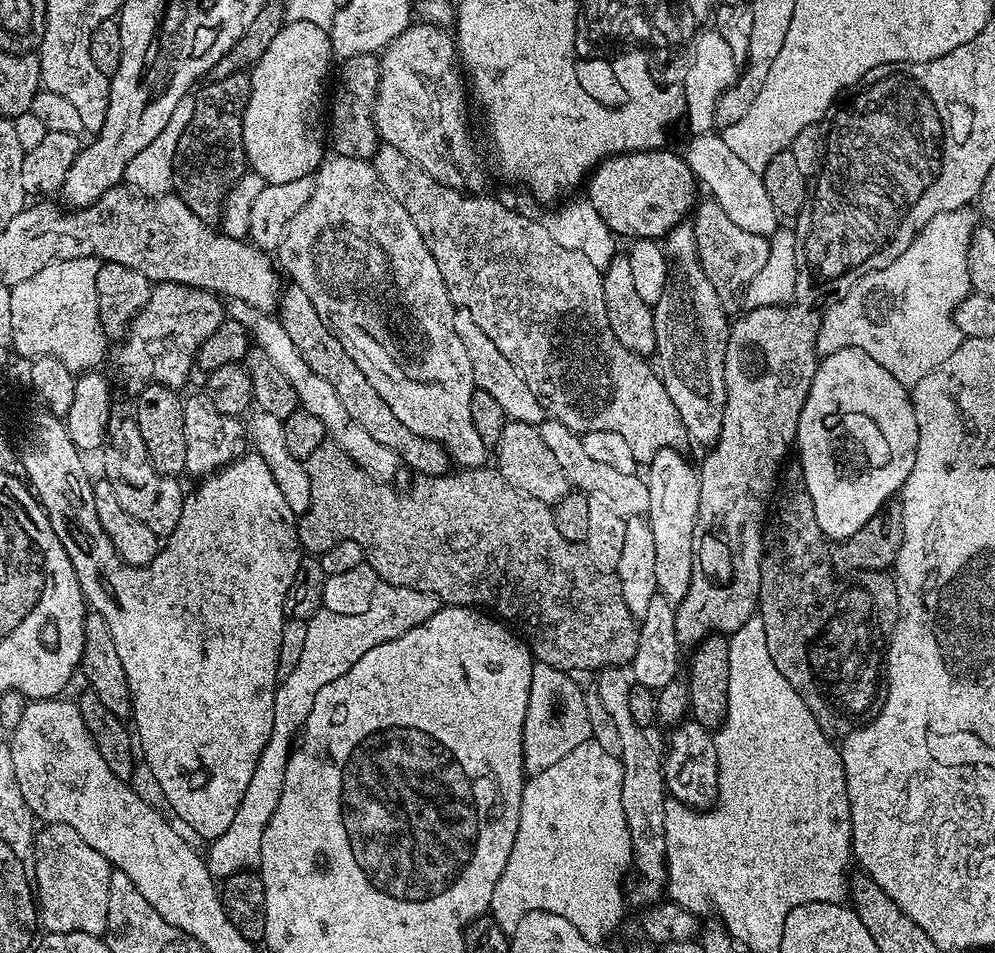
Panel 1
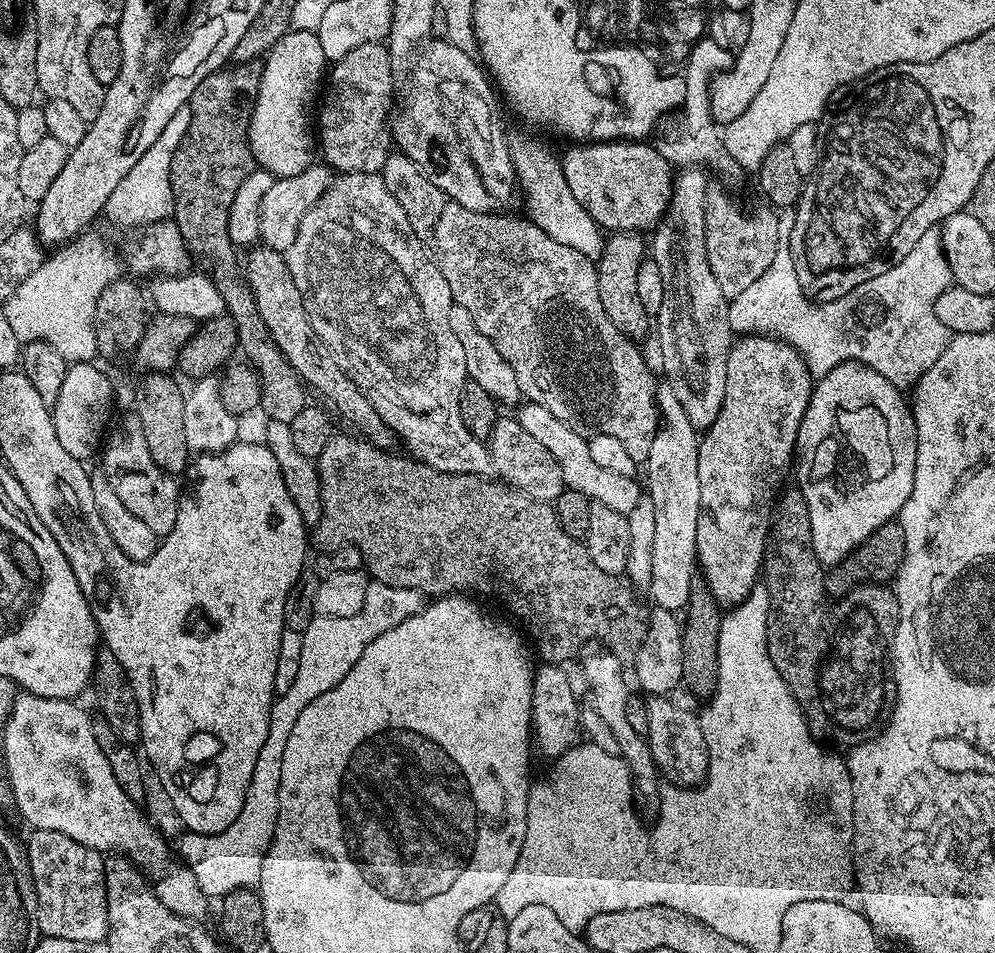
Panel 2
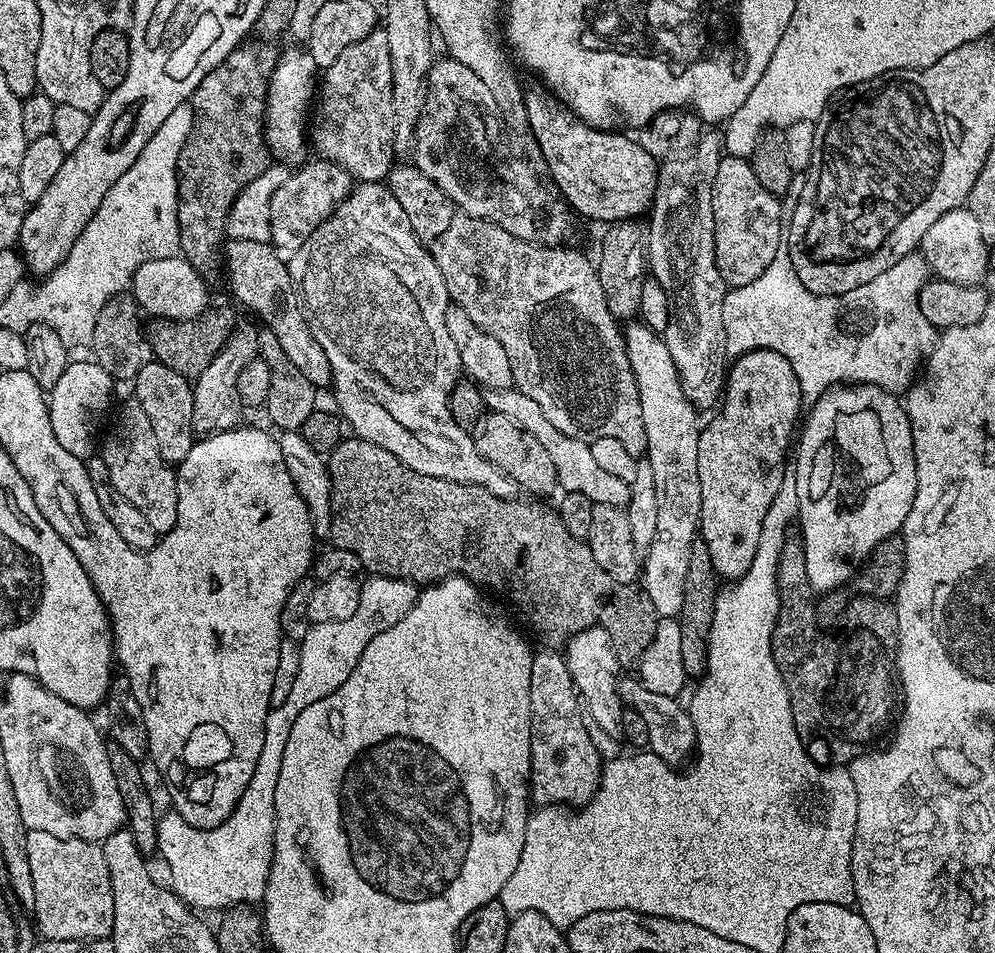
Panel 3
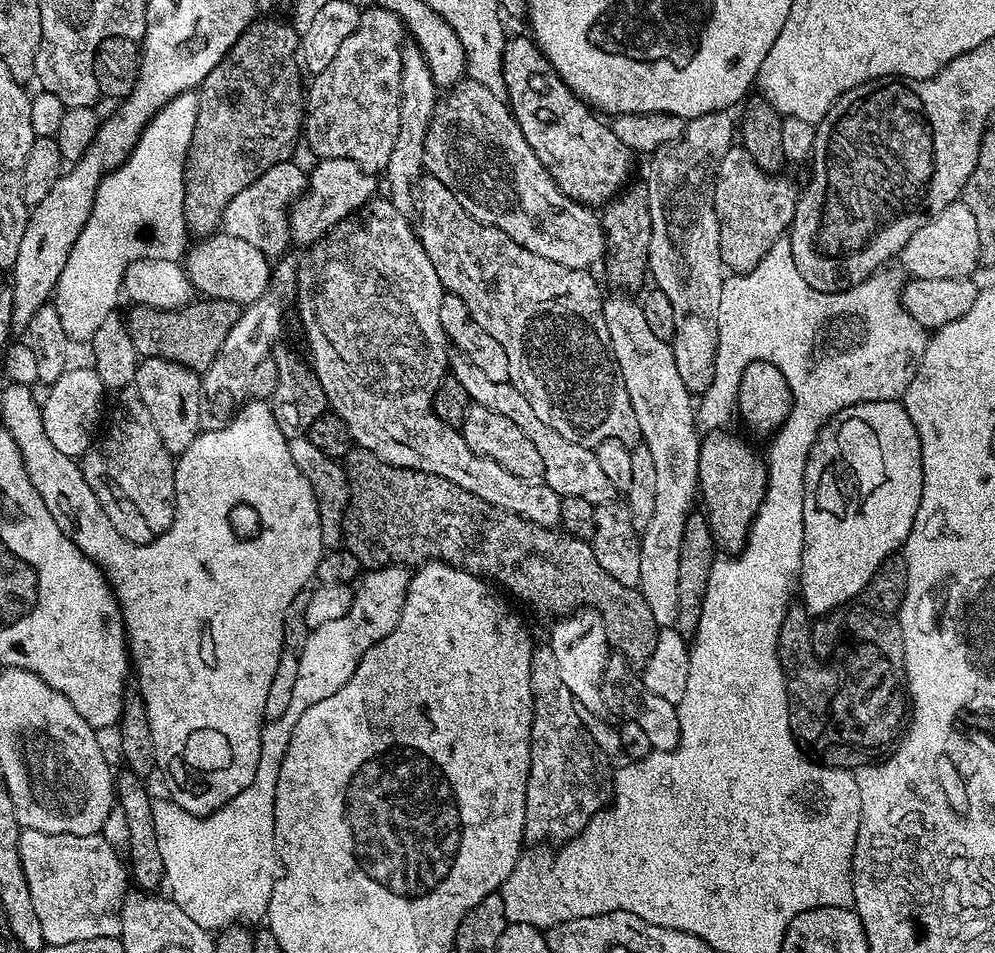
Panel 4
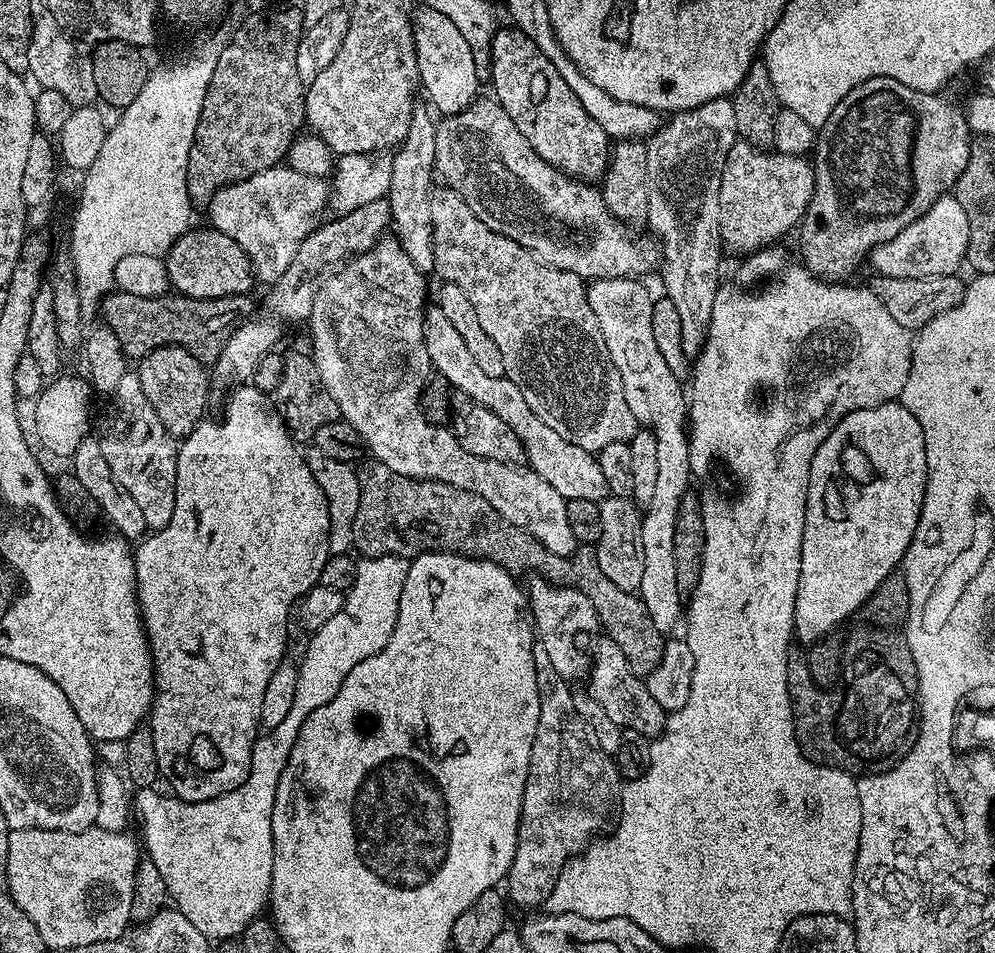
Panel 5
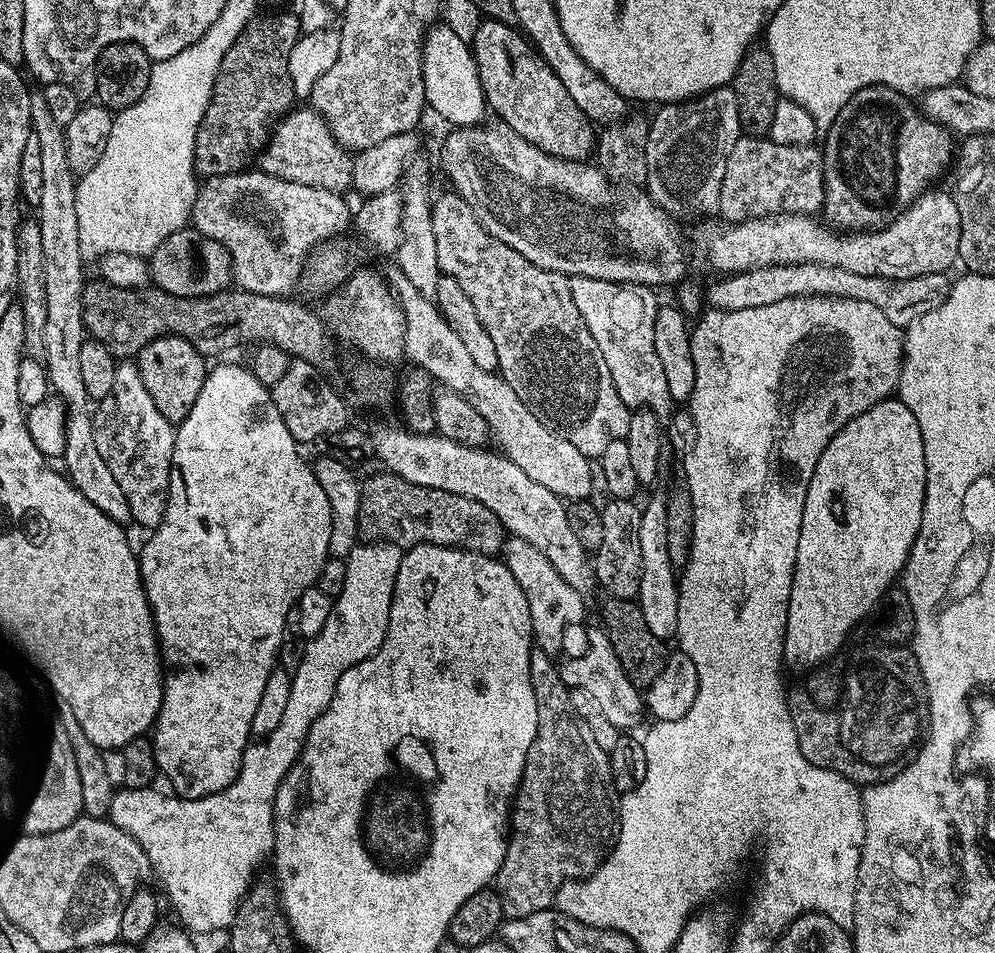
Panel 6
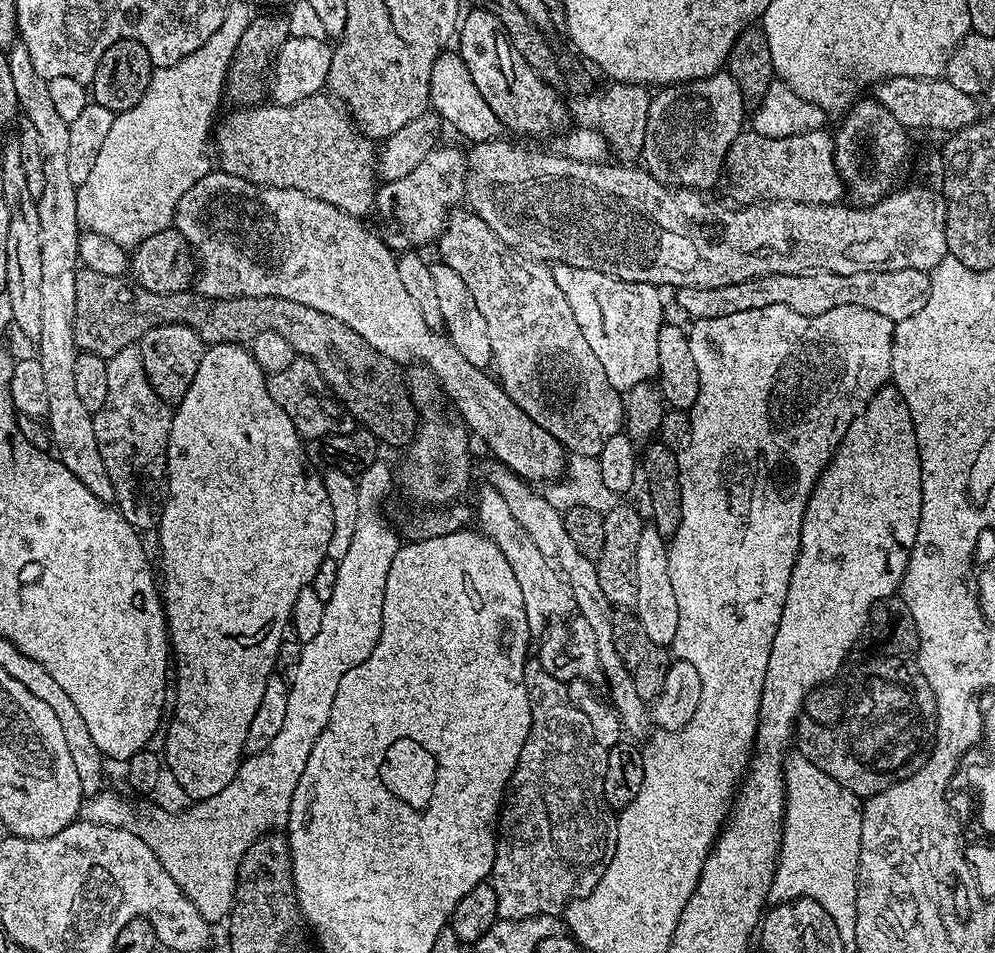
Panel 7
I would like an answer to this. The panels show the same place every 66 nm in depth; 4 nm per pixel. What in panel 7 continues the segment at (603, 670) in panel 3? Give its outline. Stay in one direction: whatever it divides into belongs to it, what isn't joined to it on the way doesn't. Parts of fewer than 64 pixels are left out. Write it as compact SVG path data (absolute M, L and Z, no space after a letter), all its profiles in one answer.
M484 486L476 504L474 503L474 516L478 521L479 531L489 536L498 546L498 550L502 550L502 554L506 554L506 562L510 562L510 570L514 570L514 578L522 590L522 602L526 606L526 622L529 633L543 633L553 618L563 617L560 615L567 608L568 610L575 609L570 587L566 586L561 578L558 578L558 574L553 573L550 562L546 562L546 558L542 558L542 554L538 550L538 542L534 542L534 538L530 538L530 534L526 534L526 530L522 530L522 526L518 526L518 518L514 518L514 514L510 514L510 506L506 506L506 502L498 494L498 490L494 490L491 486Z

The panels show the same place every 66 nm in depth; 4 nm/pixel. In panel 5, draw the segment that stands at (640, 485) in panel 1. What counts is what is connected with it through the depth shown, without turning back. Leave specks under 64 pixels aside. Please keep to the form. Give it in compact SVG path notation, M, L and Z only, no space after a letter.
M432 306L424 314L424 349L430 354L430 362L433 369L448 380L448 383L459 395L469 396L476 404L486 406L486 410L494 410L514 434L524 447L527 467L537 472L558 494L562 494L564 499L569 501L574 498L586 498L587 500L601 501L609 495L606 486L606 478L602 475L602 466L599 459L593 453L582 450L582 446L574 446L566 442L542 418L538 418L526 406L526 398L522 398L522 390L514 386L507 376L491 376L484 373L478 362L474 362L474 357L470 355L470 350L466 350L466 342L462 342L462 334L454 330L454 325L446 319L446 314L442 314L439 306Z

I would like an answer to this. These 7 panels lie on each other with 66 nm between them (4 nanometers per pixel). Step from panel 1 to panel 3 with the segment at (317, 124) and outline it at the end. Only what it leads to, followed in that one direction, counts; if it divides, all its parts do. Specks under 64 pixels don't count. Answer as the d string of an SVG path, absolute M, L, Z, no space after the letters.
M284 48L279 62L276 63L271 84L268 87L267 110L265 112L265 144L269 153L286 166L301 165L308 154L308 111L316 93L318 69L314 58L310 57L307 49Z

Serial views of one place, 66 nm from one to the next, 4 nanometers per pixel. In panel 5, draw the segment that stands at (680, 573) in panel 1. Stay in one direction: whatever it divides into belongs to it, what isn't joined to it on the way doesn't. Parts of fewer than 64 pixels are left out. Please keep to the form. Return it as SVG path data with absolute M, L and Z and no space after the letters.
M619 276L613 280L593 280L587 285L588 301L590 302L590 310L594 310L594 314L598 318L598 326L602 330L602 338L606 342L606 350L610 354L610 358L614 362L614 366L618 370L618 374L622 378L622 394L626 394L626 406L630 406L630 410L636 415L637 421L647 431L654 434L654 438L658 438L658 482L654 489L654 498L650 498L650 502L643 509L642 515L644 521L642 522L642 582L638 589L640 601L646 606L646 611L649 612L650 618L654 622L654 626L658 626L658 630L665 634L672 634L676 627L681 627L682 624L682 594L678 590L678 573L674 570L674 526L678 522L678 506L682 502L682 498L690 490L690 477L692 476L692 467L690 466L690 458L688 457L688 441L690 439L690 432L686 425L689 423L688 419L688 400L686 399L685 385L678 379L674 378L674 374L670 374L670 366L666 366L666 362L662 358L662 353L658 351L658 345L654 343L654 326L652 325L652 305L654 303L654 296L651 296L646 289L643 288L641 281L636 278L625 278Z

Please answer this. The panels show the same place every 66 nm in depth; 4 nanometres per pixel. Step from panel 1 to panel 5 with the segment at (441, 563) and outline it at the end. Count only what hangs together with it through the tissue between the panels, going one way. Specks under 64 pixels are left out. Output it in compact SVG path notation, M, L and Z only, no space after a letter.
M371 462L359 469L361 501L353 522L353 545L361 557L402 556L411 558L424 552L455 552L474 560L489 560L513 574L543 574L557 586L575 586L586 593L600 613L607 639L618 642L632 671L646 678L662 662L665 633L654 626L646 606L636 592L614 586L598 566L593 549L581 547L571 558L552 554L530 534L515 528L486 498L470 490L455 488L437 480L419 480Z

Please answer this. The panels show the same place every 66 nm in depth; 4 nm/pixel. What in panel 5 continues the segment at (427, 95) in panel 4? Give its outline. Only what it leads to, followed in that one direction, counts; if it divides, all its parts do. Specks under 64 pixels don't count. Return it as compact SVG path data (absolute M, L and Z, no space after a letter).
M427 103L413 104L410 130L406 130L406 138L395 149L392 156L390 190L386 197L392 211L392 224L394 229L396 228L394 238L399 241L400 248L406 250L410 262L414 262L414 266L419 272L425 274L431 273L434 269L430 198L434 191L432 176L434 177L436 172L434 146L436 145L437 121L432 120L431 115L433 116L433 113Z

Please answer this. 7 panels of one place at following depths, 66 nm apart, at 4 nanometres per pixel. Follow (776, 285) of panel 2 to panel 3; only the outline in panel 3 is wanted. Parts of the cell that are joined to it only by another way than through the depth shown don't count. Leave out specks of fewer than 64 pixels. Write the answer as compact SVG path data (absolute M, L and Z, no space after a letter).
M781 242L770 262L770 266L766 266L766 270L762 270L762 274L758 274L758 278L754 278L754 282L746 282L746 286L728 288L725 291L724 301L722 302L722 326L726 330L728 356L735 358L747 352L752 352L755 348L765 348L782 354L790 362L790 366L794 366L794 374L798 374L800 379L800 392L803 394L805 401L808 402L815 402L819 396L826 394L830 389L837 386L851 386L854 384L875 384L876 387L893 394L907 393L917 379L922 365L932 355L932 350L936 347L938 339L937 328L930 322L926 322L926 318L920 309L920 292L929 279L930 269L927 262L924 261L923 255L913 254L902 258L902 262L890 266L890 270L886 270L886 274L878 274L878 278L870 278L870 282L866 282L862 286L854 286L850 291L843 292L840 296L816 296L810 290L806 290L804 281L800 279L796 265L793 264L792 257L788 254L787 243Z

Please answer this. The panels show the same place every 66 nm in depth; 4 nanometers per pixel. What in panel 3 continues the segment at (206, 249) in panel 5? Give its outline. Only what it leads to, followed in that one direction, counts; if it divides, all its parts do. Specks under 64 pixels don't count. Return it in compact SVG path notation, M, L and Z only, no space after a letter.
M229 239L227 243L225 243L222 249L222 264L226 269L226 276L228 272L228 284L232 287L232 292L237 296L238 299L241 300L242 303L245 304L248 308L253 308L254 311L257 312L258 315L264 319L263 323L270 330L274 330L274 335L278 338L278 343L281 344L282 350L286 350L286 355L289 356L290 362L294 362L294 366L298 366L298 370L302 370L302 374L306 374L306 378L310 378L310 382L317 386L325 386L331 385L332 383L332 371L330 370L330 364L328 359L326 358L326 350L322 350L322 346L318 346L318 342L316 341L316 335L312 333L312 324L310 323L309 317L306 315L304 310L304 305L298 295L297 289L294 287L292 282L292 276L288 272L288 266L285 260L285 257L281 255L279 251L271 243L265 242L263 240L233 240Z

